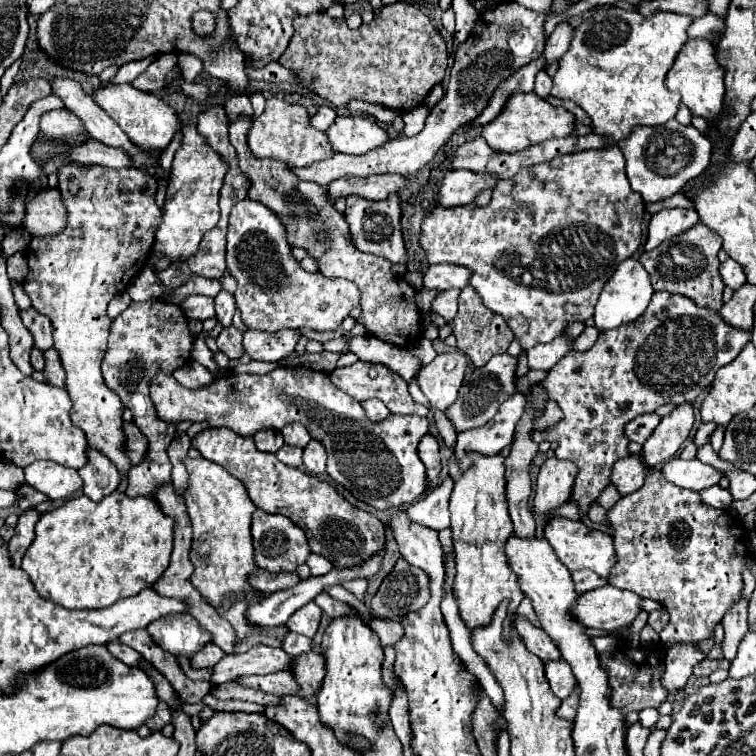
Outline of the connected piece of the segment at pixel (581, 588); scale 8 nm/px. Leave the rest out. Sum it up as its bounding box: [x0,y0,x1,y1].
[572,570,606,596]

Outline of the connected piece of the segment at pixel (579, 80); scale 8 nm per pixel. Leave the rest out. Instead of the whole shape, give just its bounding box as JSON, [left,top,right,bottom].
[552,8,692,144]

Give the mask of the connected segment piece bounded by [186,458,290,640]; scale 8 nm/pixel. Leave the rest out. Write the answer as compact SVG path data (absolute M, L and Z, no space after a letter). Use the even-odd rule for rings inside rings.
M198 458L186 460L186 468L190 472L190 488L186 492L186 506L192 520L192 548L190 548L190 562L194 564L192 584L194 588L214 606L214 610L230 622L236 630L238 640L246 640L254 634L264 634L270 638L284 640L290 632L286 624L278 626L258 626L246 618L250 606L258 604L264 596L250 584L250 574L258 572L260 566L254 560L252 536L250 536L250 522L256 506L248 498L246 488L240 484L238 478L228 474L222 466ZM230 596L242 596L230 602ZM228 602L228 606L224 606Z

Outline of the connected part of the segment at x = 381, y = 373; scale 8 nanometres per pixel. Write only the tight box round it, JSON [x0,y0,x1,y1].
[328,360,428,416]

